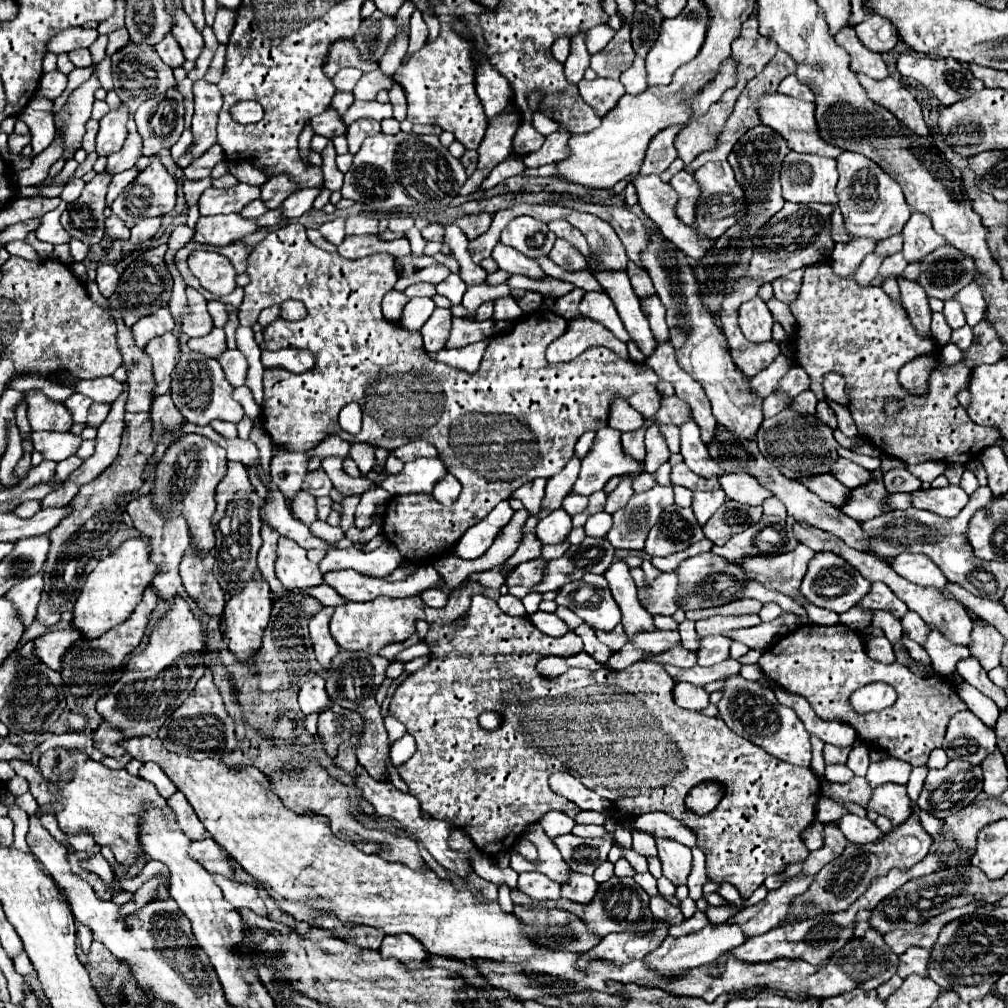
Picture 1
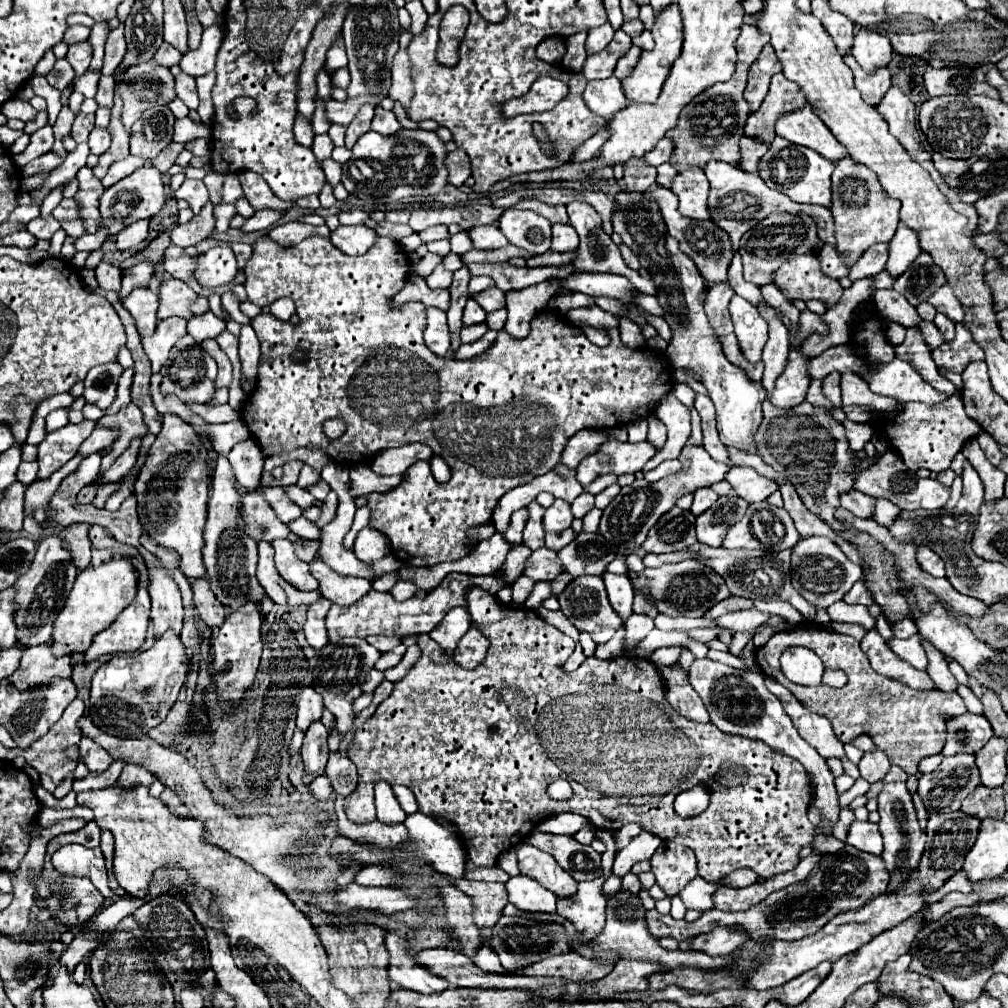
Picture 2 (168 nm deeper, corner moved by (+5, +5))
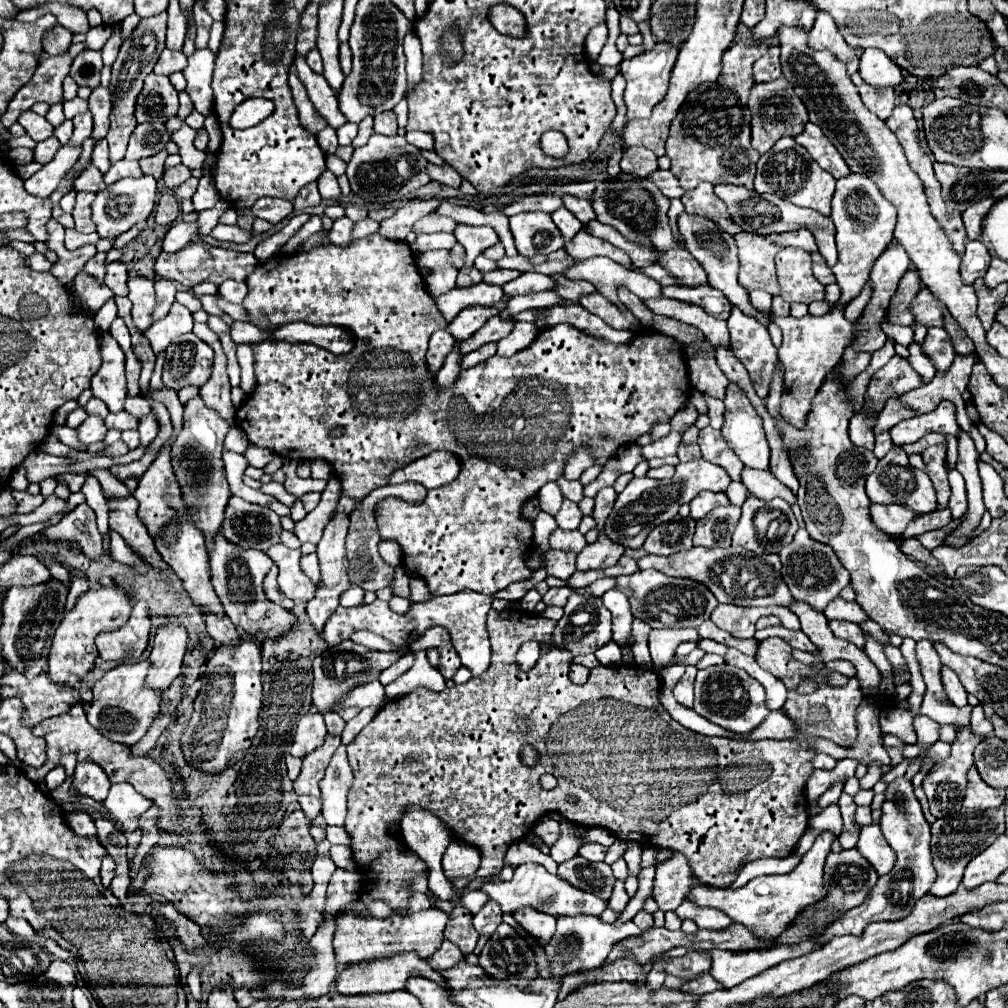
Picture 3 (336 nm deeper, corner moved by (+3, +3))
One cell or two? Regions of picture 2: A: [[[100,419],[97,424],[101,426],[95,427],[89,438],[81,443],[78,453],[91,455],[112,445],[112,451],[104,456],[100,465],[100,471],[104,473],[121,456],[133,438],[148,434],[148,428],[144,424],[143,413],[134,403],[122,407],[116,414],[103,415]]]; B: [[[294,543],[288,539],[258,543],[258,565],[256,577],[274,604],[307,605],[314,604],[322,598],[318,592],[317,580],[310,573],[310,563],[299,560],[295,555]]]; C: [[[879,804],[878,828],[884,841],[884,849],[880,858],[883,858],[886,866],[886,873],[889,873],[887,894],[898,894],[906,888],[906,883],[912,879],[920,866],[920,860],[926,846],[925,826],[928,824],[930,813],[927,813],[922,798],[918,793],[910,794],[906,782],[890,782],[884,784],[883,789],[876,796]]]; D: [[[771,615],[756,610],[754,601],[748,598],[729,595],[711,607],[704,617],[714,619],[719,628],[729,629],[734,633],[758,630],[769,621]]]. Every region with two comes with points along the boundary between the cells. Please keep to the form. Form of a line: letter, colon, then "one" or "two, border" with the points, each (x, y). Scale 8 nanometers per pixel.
A: two, border (101, 426), (111, 426), (119, 430), (116, 440), (112, 445)
B: two, border (270, 542), (273, 549), (273, 563), (276, 571), (290, 585), (300, 590), (317, 591)
C: two, border (912, 795), (911, 801), (917, 820), (924, 826)
D: two, border (753, 608), (732, 611), (714, 619)

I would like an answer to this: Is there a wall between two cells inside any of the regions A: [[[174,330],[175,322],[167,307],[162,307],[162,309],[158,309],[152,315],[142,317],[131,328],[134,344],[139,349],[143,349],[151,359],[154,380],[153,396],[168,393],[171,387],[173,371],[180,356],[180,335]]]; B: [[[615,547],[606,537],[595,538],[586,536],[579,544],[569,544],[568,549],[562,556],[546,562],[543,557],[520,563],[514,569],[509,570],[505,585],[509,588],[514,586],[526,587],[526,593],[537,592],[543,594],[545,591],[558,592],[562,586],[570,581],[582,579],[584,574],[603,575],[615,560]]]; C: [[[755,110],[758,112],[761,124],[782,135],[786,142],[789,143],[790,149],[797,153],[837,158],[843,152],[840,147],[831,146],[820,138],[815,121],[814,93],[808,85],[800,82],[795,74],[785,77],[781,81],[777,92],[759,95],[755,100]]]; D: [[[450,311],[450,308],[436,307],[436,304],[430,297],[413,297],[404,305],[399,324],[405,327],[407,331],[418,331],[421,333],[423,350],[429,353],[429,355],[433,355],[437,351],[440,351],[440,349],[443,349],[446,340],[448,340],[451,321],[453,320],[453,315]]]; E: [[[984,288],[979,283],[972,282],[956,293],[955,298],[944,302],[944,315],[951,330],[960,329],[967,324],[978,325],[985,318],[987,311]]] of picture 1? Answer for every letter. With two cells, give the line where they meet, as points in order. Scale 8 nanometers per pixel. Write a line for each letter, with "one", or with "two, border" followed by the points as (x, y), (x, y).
A: two, border (173, 331), (168, 331), (155, 337), (144, 349)
B: two, border (546, 562), (539, 581), (526, 587)
C: two, border (776, 92), (795, 97), (814, 102)
D: two, border (436, 307), (427, 319), (419, 331)
E: two, border (955, 297), (961, 305), (967, 323)

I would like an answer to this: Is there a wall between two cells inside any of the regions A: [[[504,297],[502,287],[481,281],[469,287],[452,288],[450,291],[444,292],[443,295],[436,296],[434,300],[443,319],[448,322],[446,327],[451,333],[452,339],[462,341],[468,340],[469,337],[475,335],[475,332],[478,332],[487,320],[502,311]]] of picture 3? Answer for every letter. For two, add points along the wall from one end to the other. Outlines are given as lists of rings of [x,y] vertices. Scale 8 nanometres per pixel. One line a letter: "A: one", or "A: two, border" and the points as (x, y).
A: two, border (501, 304), (465, 307), (448, 323)

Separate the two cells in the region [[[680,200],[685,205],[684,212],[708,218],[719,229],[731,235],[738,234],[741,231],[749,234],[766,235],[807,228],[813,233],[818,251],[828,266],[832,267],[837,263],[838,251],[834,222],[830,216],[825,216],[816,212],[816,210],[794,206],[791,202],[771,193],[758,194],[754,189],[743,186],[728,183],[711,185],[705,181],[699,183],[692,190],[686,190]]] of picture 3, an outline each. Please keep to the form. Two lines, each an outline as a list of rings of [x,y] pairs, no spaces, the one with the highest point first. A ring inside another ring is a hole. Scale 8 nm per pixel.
[[[704,181],[703,183],[699,183],[695,188],[692,188],[692,190],[686,190],[680,200],[685,205],[684,212],[708,218],[719,229],[731,235],[742,231],[739,225],[733,223],[731,216],[727,213],[724,202],[716,196],[714,185],[710,183]]]
[[[728,183],[714,184],[714,193],[724,202],[731,220],[742,228],[742,232],[766,235],[807,228],[813,233],[818,251],[828,266],[832,267],[837,263],[836,229],[830,216],[825,216],[813,209],[794,206],[791,202],[771,193],[758,194],[754,189]]]

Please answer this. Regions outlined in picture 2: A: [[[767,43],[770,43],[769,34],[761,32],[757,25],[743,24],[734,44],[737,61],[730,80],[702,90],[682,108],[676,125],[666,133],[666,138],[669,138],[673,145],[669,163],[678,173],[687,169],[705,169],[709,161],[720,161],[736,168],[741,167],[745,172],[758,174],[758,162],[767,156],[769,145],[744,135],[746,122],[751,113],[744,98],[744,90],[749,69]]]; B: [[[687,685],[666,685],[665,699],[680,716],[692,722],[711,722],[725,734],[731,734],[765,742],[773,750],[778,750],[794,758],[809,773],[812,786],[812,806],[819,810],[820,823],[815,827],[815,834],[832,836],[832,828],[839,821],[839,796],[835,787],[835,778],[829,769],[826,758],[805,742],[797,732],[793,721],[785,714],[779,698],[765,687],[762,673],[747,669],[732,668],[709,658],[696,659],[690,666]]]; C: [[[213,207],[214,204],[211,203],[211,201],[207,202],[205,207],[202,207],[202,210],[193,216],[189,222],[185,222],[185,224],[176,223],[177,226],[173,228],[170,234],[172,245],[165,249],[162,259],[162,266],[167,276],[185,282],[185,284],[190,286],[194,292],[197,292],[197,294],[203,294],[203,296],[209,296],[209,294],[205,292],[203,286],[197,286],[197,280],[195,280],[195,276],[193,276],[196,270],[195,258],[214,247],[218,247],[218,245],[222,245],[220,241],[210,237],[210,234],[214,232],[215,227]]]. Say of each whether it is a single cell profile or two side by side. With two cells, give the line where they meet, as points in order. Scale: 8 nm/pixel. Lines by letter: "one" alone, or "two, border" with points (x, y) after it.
A: two, border (743, 134), (739, 138), (740, 166)
B: two, border (690, 683), (690, 686), (700, 698), (710, 720)
C: two, border (209, 237), (186, 247), (172, 245)

